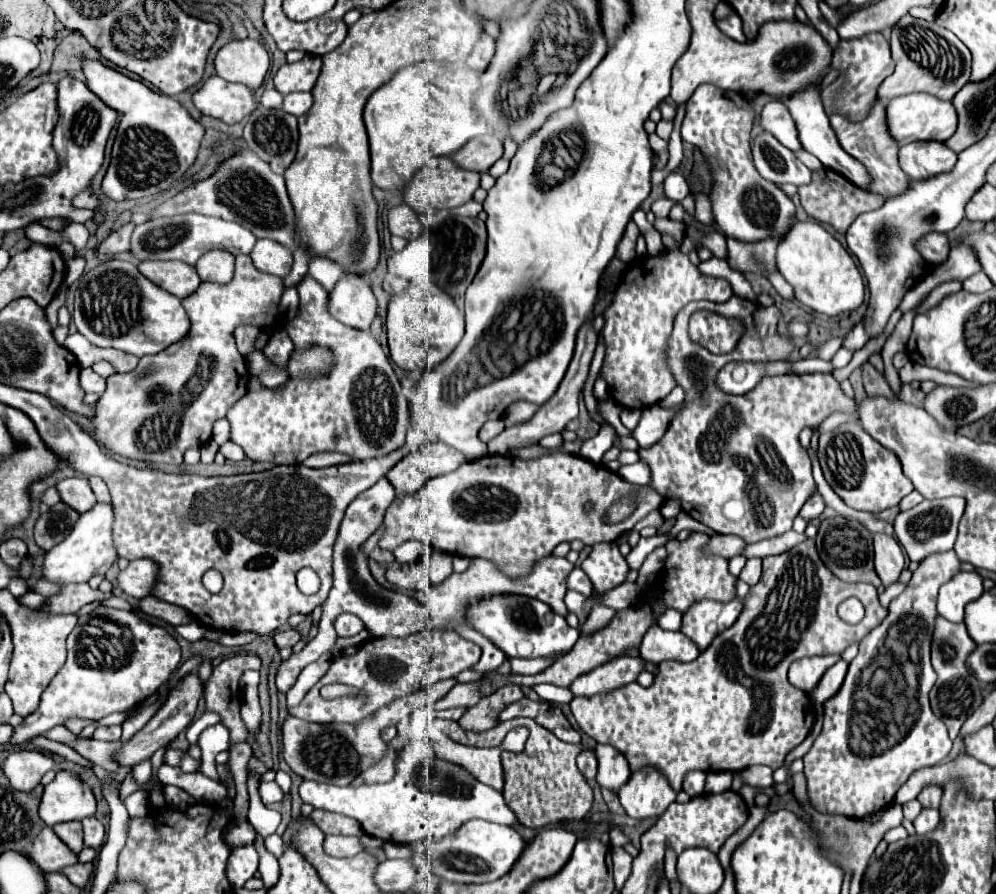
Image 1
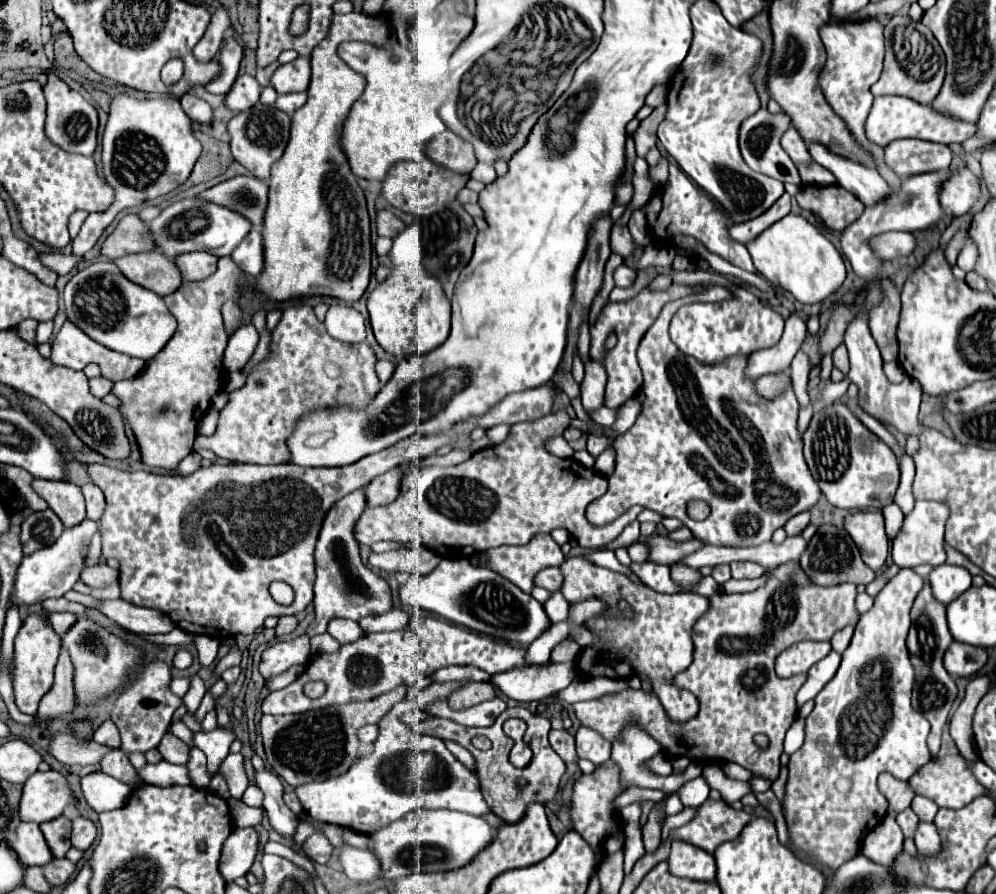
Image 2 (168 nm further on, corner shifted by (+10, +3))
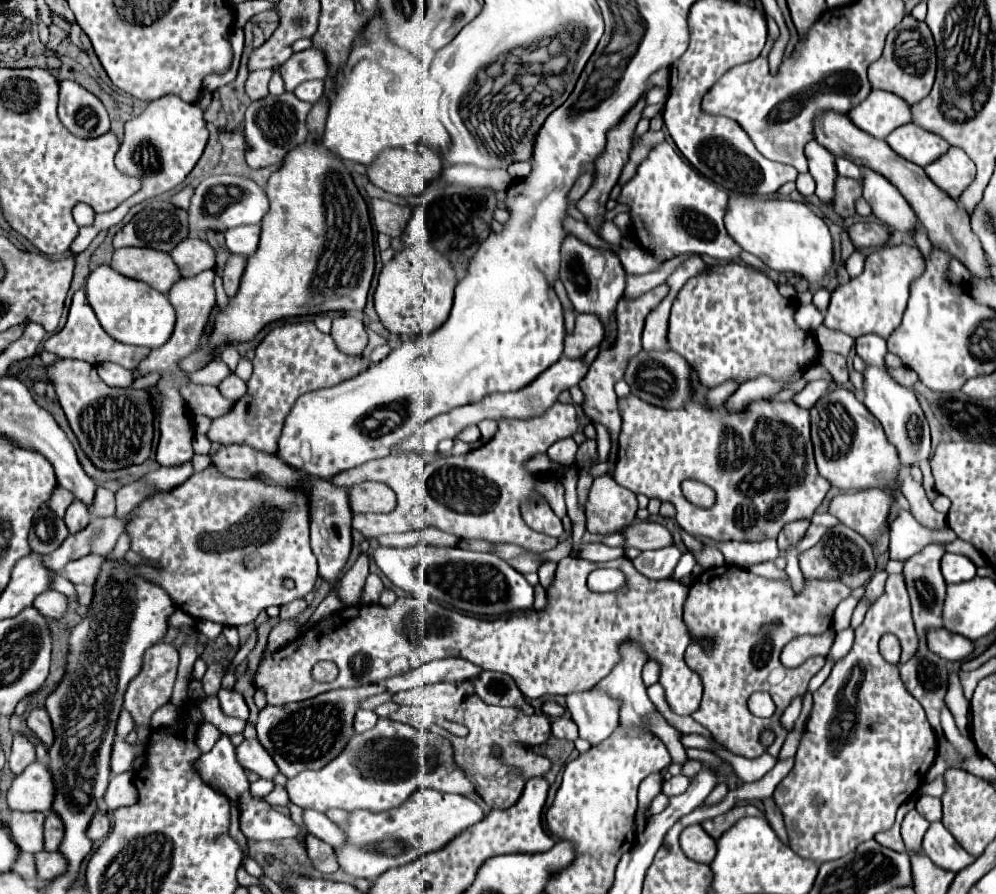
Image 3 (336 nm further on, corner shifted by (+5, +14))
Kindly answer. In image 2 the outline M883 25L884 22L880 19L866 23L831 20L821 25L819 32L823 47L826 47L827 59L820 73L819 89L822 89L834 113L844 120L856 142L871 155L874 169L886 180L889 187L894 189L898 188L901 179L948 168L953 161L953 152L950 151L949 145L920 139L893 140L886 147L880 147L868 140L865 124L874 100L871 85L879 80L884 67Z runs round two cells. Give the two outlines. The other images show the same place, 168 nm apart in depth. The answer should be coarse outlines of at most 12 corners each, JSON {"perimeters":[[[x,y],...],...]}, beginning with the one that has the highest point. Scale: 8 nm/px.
{"perimeters":[[[884,22],[821,25],[828,104],[891,189],[901,178],[865,124],[882,75]],[[898,139],[884,161],[901,179],[942,171],[949,145]]]}

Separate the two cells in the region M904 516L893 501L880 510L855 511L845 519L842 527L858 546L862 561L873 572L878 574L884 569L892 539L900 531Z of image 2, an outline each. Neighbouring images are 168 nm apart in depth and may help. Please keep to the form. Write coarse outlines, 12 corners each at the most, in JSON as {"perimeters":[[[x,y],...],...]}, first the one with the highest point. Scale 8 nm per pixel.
{"perimeters":[[[896,502],[880,509],[889,539],[896,537],[903,524],[903,514]],[[855,511],[842,527],[877,574],[892,543],[882,511]]]}

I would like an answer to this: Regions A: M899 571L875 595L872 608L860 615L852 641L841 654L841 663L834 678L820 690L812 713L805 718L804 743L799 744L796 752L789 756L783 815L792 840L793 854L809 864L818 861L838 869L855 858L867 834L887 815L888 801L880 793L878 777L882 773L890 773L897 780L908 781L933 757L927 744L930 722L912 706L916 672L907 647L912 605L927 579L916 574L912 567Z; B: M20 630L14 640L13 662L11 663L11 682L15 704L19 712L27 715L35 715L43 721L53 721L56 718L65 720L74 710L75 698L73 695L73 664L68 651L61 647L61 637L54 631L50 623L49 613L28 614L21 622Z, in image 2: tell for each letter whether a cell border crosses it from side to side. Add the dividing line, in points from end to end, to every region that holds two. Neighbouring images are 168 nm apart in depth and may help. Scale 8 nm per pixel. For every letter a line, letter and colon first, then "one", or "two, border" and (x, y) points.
A: one
B: two, border (61, 647), (54, 666), (52, 683), (39, 699), (35, 714)

